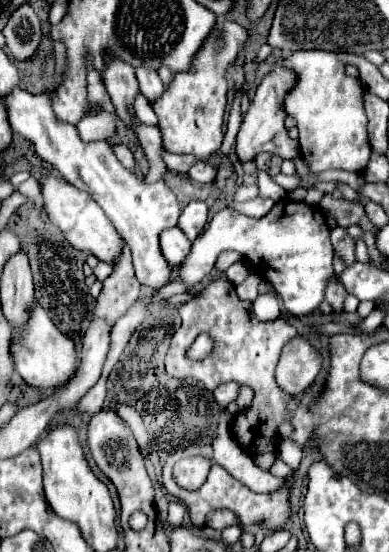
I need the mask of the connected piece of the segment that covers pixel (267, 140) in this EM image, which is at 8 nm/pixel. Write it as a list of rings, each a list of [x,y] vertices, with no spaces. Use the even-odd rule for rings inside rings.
[[[274,64],[272,72],[262,78],[262,82],[256,88],[256,94],[250,102],[250,108],[242,120],[238,136],[236,136],[236,152],[238,152],[240,162],[254,160],[254,156],[261,151],[270,151],[283,159],[292,159],[300,153],[298,140],[290,140],[290,136],[286,136],[288,132],[284,126],[284,120],[286,120],[284,98],[294,88],[296,80],[298,80],[298,74],[280,64]]]

